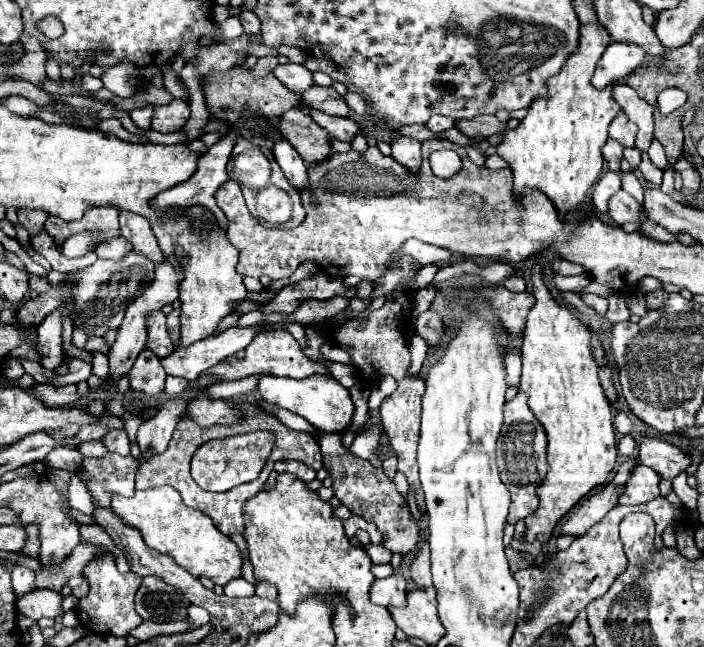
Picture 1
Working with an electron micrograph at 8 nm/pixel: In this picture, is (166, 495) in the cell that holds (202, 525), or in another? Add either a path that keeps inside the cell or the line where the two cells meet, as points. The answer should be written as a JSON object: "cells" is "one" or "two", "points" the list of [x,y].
{"cells":"one","points":[[176,522]]}

